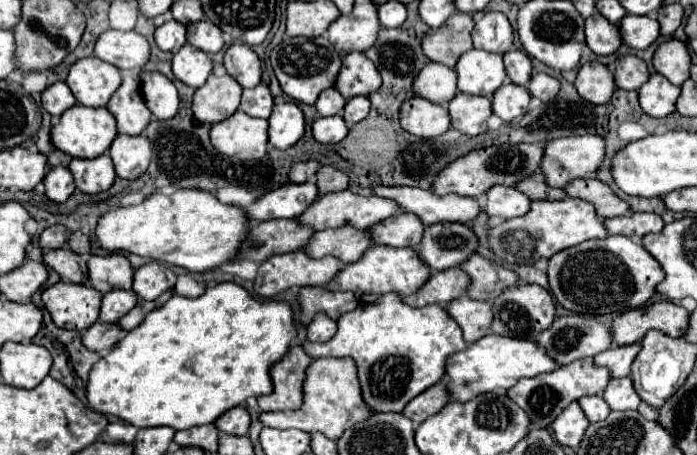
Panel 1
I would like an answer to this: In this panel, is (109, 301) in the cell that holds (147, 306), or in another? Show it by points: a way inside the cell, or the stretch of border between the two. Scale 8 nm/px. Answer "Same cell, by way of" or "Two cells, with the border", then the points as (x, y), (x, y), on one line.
Two cells, with the border (117, 323), (123, 316), (126, 316), (126, 313), (129, 313), (137, 305), (138, 299)

